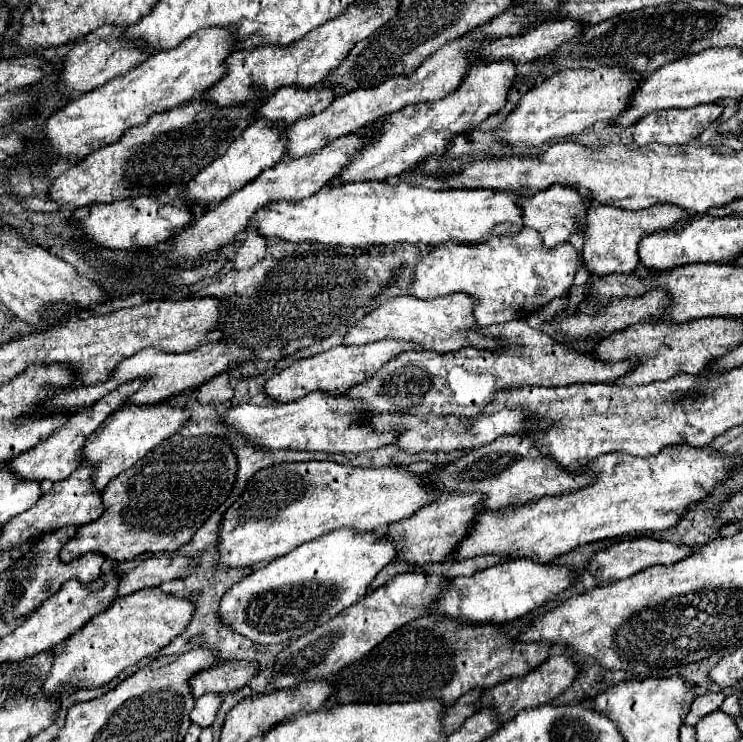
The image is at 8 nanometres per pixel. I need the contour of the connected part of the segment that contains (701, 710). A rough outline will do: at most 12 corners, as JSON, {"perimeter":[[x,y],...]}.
{"perimeter":[[708,692],[692,702],[686,724],[696,726],[724,702],[724,694]]}

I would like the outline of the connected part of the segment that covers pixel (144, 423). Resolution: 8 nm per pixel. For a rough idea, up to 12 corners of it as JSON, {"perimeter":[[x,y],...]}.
{"perimeter":[[168,402],[126,404],[82,456],[104,486],[188,422]]}

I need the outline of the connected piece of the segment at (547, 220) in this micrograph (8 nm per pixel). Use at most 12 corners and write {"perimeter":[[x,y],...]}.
{"perimeter":[[554,184],[520,198],[546,248],[584,236],[592,196]]}

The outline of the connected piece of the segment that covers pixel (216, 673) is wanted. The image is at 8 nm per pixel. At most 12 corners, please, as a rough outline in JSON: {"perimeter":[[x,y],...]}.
{"perimeter":[[226,660],[190,680],[194,698],[240,690],[256,662]]}

